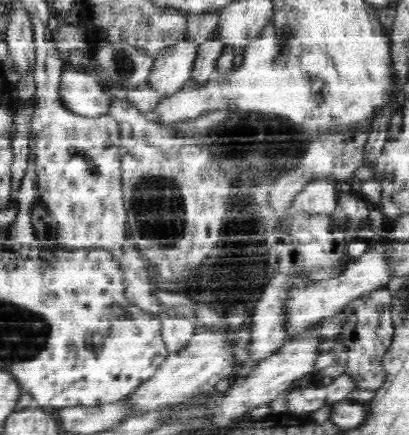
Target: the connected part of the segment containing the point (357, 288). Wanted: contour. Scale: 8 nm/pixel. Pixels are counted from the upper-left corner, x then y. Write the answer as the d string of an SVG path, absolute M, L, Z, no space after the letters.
M383 244L381 246L369 247L359 258L352 259L345 270L340 271L339 276L333 278L323 278L316 280L314 283L307 282L299 285L293 285L293 288L287 290L285 294L285 302L281 306L282 329L285 336L289 339L306 332L312 326L319 325L325 318L334 316L343 310L343 306L347 306L349 302L366 295L367 292L375 290L375 288L386 288L389 282L389 273L385 269L383 263Z

